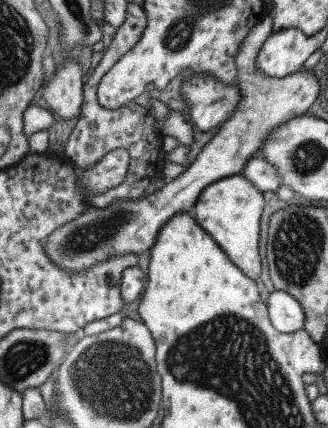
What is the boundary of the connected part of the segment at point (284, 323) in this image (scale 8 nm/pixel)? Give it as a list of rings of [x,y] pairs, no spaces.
[[[272,289],[270,293],[264,293],[263,299],[268,318],[276,331],[292,335],[293,332],[303,329],[304,310],[296,298],[285,291]]]

